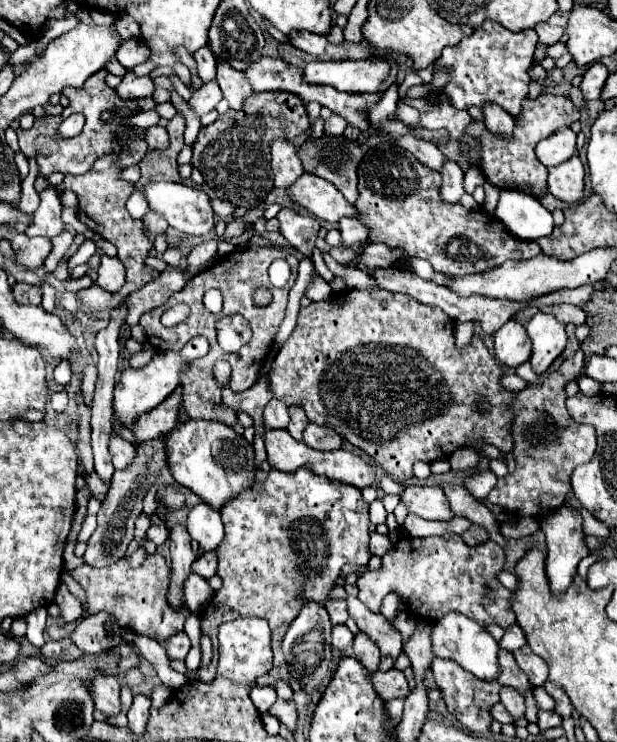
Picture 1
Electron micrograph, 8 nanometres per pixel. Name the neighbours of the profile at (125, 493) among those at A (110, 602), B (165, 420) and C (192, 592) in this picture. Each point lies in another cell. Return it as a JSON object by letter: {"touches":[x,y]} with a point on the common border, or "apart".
{"A":{"touches":[105,565]},"B":{"touches":[154,438]},"C":"apart"}

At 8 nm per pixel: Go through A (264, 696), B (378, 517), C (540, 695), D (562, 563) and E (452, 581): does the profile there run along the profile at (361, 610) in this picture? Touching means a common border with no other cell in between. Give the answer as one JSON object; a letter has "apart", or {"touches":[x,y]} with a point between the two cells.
{"A":"apart","B":"apart","C":"apart","D":"apart","E":{"touches":[366,606]}}

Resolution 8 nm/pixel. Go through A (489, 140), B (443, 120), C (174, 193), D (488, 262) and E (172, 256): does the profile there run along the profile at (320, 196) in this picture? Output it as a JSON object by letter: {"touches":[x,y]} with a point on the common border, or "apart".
{"A":"apart","B":"apart","C":"apart","D":{"touches":[356,211]},"E":"apart"}

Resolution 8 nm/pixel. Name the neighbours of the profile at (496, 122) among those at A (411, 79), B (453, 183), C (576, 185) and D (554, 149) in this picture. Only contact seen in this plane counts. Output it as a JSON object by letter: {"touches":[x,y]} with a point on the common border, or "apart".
{"A":"apart","B":"apart","C":"apart","D":"apart"}

